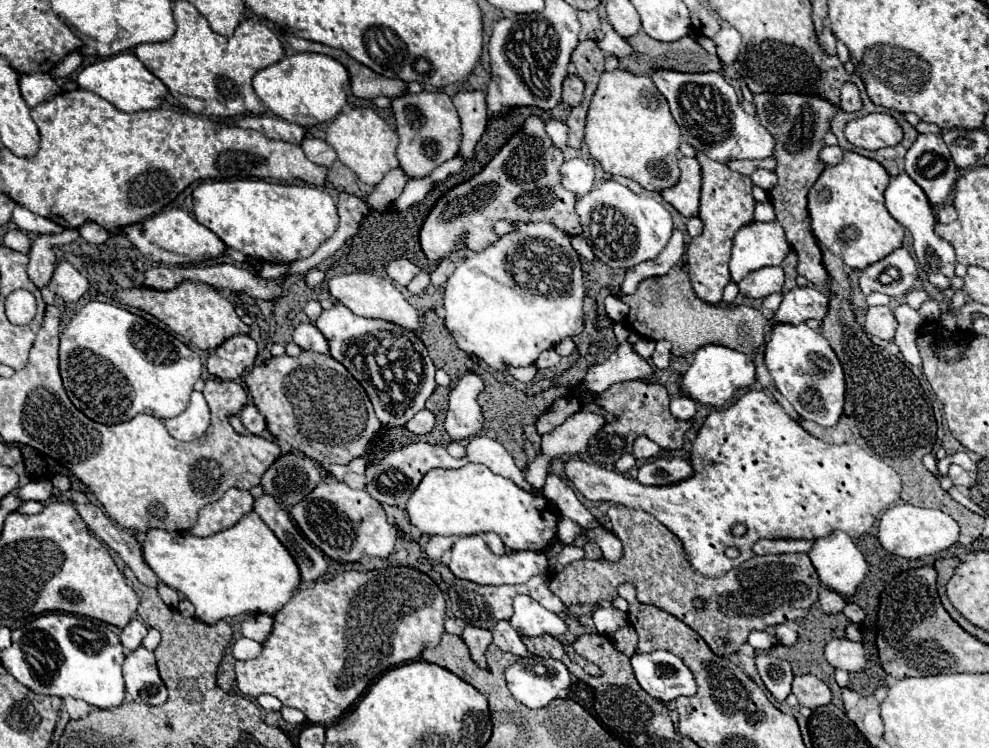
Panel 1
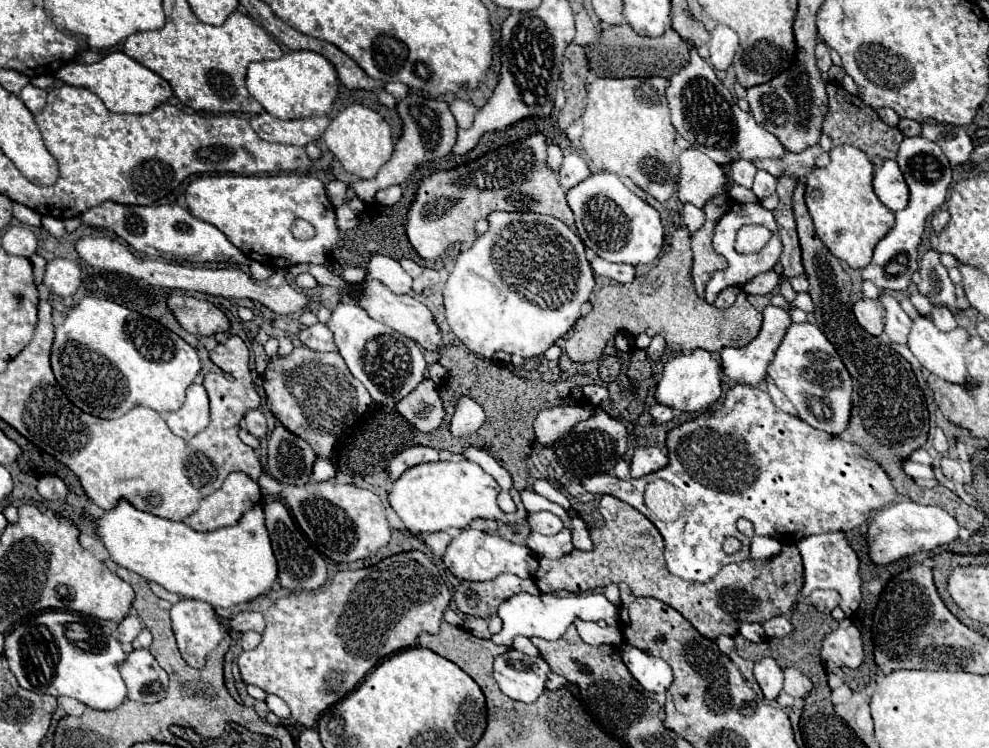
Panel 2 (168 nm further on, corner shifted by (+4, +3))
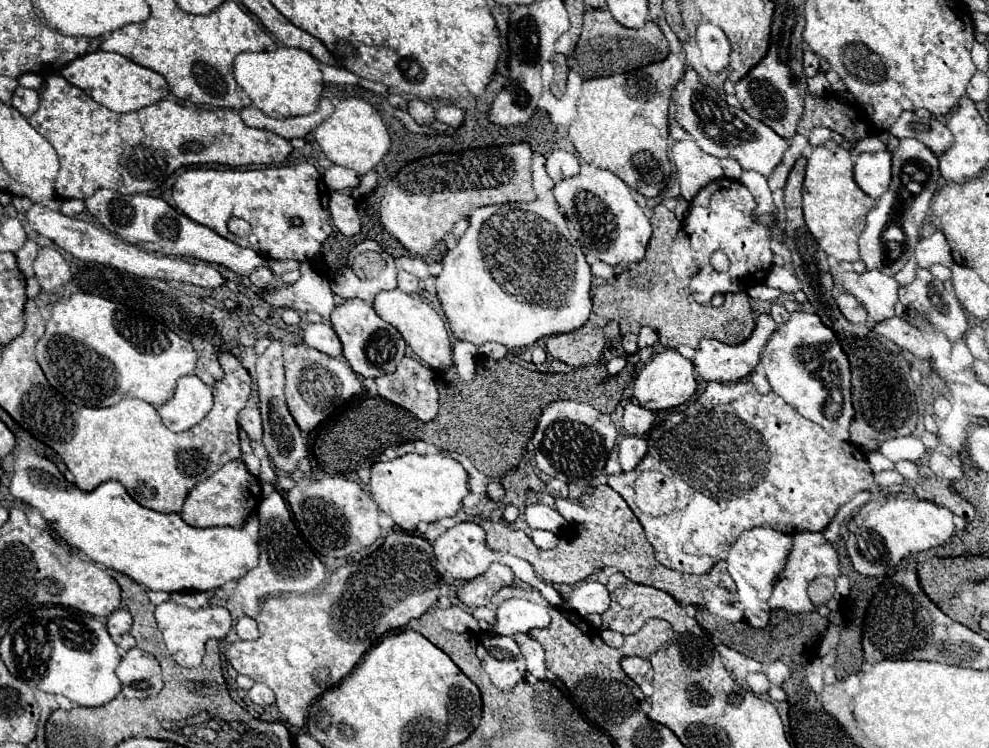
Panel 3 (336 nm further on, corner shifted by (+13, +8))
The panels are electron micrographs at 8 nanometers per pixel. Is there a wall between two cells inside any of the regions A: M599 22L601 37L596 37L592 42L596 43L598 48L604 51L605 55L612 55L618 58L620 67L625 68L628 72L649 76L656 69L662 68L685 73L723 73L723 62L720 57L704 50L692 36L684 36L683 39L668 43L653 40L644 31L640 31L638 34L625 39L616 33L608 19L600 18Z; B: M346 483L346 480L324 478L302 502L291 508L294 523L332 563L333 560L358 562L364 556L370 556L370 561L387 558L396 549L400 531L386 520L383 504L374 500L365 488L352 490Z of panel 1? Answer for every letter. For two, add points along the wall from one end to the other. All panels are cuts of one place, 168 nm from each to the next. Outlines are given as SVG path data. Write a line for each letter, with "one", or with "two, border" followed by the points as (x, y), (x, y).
A: two, border (627, 38), (627, 42), (633, 51), (629, 56), (619, 59)
B: one

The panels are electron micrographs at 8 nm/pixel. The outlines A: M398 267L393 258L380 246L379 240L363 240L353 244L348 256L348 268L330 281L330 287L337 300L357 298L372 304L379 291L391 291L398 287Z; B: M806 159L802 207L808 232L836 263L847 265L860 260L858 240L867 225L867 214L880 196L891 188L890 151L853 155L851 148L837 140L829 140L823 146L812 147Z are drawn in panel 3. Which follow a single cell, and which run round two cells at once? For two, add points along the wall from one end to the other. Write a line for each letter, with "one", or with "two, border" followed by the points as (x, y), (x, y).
A: one
B: two, border (854, 155), (855, 182), (876, 200)

